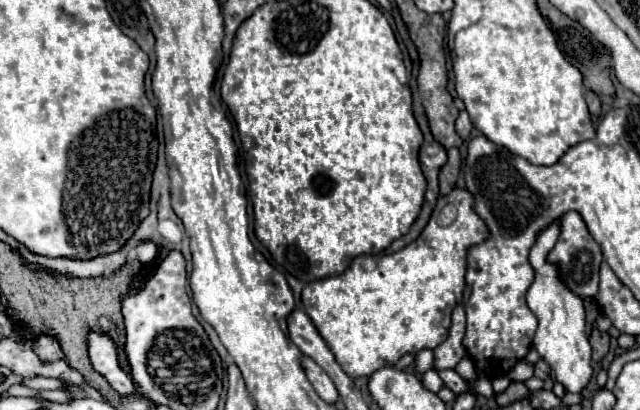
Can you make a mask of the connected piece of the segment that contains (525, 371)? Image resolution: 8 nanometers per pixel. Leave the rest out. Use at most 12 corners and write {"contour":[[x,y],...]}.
{"contour":[[526,362],[508,372],[508,378],[524,382],[532,378],[532,366]]}

